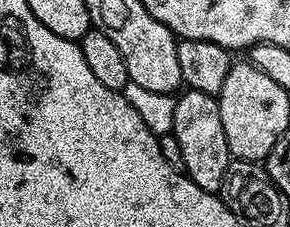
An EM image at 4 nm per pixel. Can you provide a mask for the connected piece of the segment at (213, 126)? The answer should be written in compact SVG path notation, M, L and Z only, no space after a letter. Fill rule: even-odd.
M192 90L182 91L177 96L175 122L171 134L179 142L179 150L183 150L183 171L189 180L203 190L214 194L220 193L221 183L231 157L217 97Z

